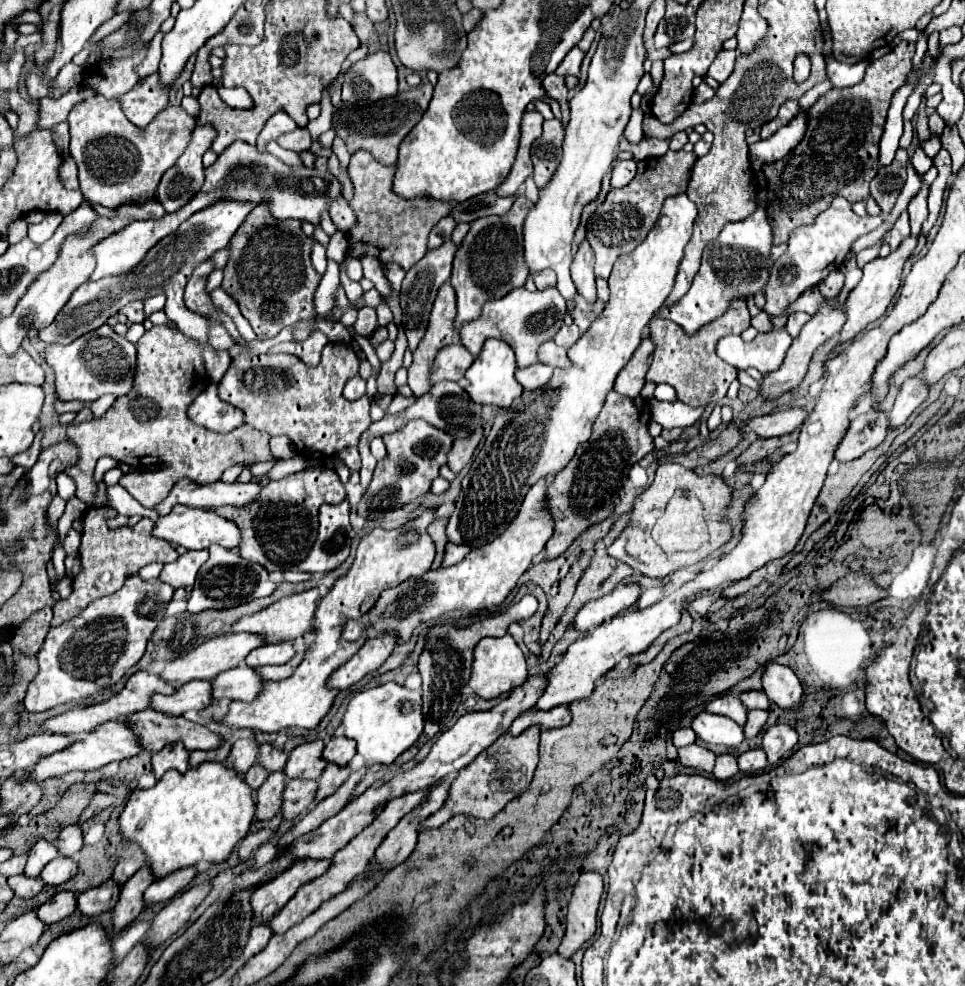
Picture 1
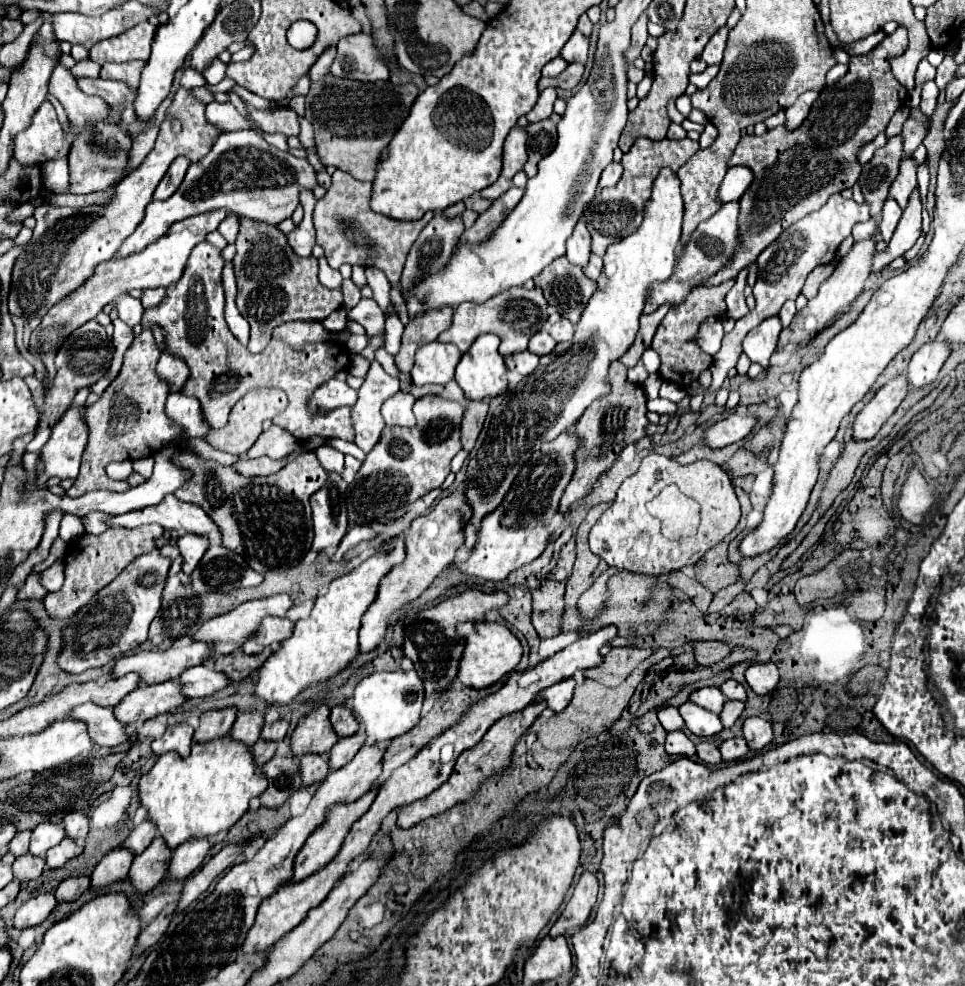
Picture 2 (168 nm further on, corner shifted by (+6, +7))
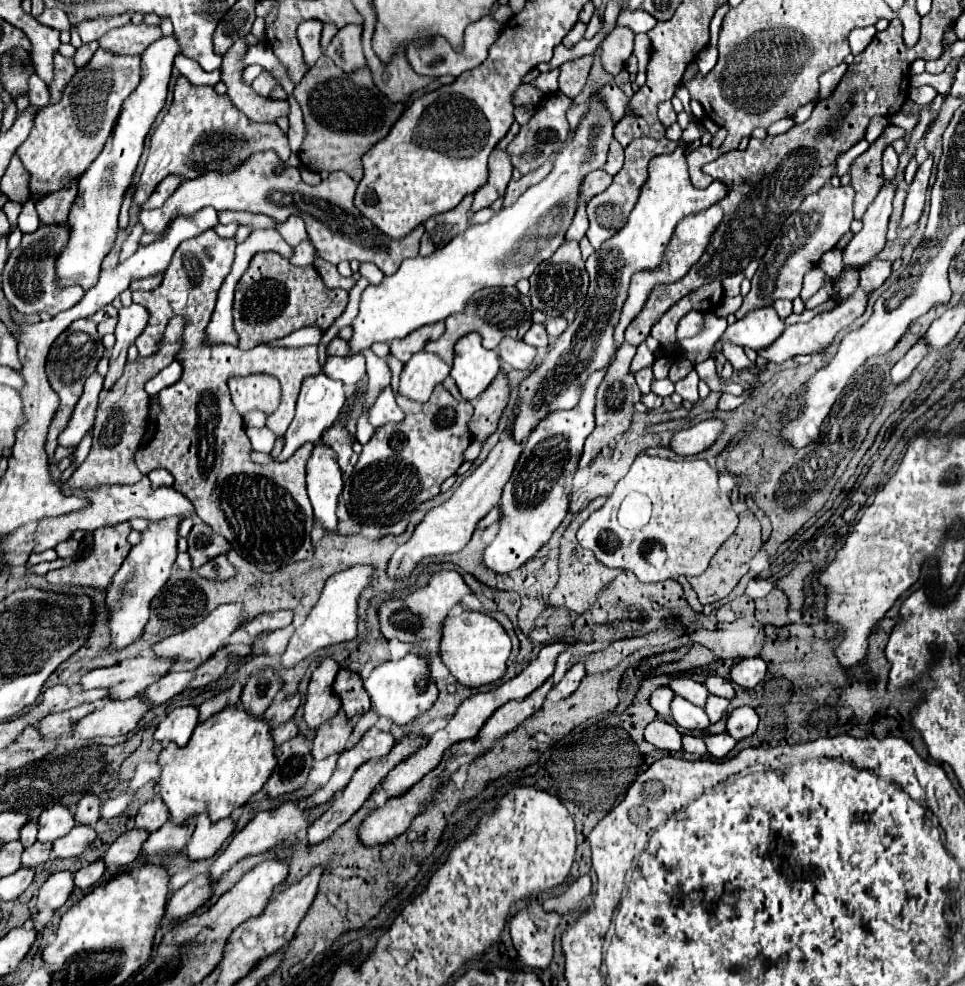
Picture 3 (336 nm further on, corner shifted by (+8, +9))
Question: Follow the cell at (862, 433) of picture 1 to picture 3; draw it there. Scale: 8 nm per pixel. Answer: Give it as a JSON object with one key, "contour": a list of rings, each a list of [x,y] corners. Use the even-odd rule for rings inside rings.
{"contour":[[[920,339],[894,367],[892,367],[892,371],[890,371],[890,381],[892,381],[892,385],[900,385],[900,383],[904,383],[910,375],[912,375],[912,371],[918,367],[918,363],[924,359],[924,355],[926,355],[926,345],[924,345],[924,341]]]}

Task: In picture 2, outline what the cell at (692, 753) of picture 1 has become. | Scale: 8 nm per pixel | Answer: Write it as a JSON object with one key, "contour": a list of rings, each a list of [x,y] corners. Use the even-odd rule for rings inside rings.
{"contour":[[[670,731],[666,735],[666,753],[668,755],[678,755],[678,757],[694,757],[696,755],[696,749],[694,749],[694,743],[682,733],[682,731]]]}

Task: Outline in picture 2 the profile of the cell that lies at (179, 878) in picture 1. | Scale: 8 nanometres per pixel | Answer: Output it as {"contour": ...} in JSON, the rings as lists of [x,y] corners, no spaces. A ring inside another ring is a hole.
{"contour":[[[190,837],[190,841],[178,845],[178,849],[174,849],[168,873],[172,879],[186,879],[188,875],[192,875],[202,861],[206,859],[208,851],[210,851],[210,841],[208,837]]]}

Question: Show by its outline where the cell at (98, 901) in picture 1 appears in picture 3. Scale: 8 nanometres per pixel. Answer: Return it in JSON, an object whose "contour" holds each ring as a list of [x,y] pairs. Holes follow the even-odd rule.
{"contour":[[[132,829],[124,835],[120,835],[106,851],[106,855],[102,857],[106,869],[114,869],[114,867],[122,867],[122,865],[128,865],[132,863],[138,853],[140,853],[140,847],[142,843],[146,841],[148,833],[146,831],[140,831],[140,829]]]}

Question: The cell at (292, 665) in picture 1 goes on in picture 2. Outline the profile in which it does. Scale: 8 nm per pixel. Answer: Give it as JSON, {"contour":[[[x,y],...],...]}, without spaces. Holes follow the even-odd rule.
{"contour":[[[266,647],[262,653],[256,655],[246,655],[242,649],[236,649],[230,655],[222,655],[214,659],[214,669],[220,673],[226,673],[228,681],[238,681],[238,679],[246,679],[250,673],[254,673],[258,667],[262,667],[266,663],[266,659],[270,657],[272,649]]]}

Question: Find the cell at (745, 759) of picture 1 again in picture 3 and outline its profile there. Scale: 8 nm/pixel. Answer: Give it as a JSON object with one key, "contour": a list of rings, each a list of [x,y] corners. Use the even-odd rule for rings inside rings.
{"contour":[[[728,733],[710,735],[710,737],[706,737],[706,747],[708,747],[708,753],[712,757],[724,759],[736,747],[736,739],[732,739]]]}

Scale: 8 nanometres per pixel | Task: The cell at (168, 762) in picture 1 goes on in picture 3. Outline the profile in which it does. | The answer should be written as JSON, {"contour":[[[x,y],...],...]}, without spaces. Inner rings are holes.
{"contour":[[[178,707],[172,709],[158,725],[154,739],[162,745],[174,741],[178,747],[184,747],[198,725],[198,709],[196,707]]]}

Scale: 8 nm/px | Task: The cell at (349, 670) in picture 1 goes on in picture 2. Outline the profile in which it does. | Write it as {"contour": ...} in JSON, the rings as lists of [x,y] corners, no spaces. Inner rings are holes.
{"contour":[[[462,491],[462,493],[452,493],[440,499],[430,513],[420,515],[418,519],[412,521],[406,533],[406,559],[400,565],[396,565],[380,581],[378,595],[362,617],[362,629],[360,629],[360,651],[362,653],[374,649],[382,641],[386,633],[388,617],[396,609],[400,609],[404,603],[410,603],[416,597],[420,597],[420,593],[428,589],[428,585],[438,577],[438,573],[444,571],[454,561],[458,547],[464,543],[464,523],[466,523],[464,511],[472,515],[472,507],[468,505],[468,499]]]}

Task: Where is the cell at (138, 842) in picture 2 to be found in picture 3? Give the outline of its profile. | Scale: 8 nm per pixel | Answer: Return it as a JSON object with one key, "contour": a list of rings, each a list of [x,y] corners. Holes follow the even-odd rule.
{"contour":[[[160,797],[144,803],[136,815],[136,827],[144,829],[148,833],[158,831],[166,821],[168,821],[168,809],[164,807]]]}

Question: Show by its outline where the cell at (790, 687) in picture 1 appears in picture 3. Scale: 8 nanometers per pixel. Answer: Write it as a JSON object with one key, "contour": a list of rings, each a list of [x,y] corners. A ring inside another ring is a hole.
{"contour":[[[758,657],[756,659],[742,659],[730,671],[730,679],[746,689],[752,689],[758,683],[762,683],[764,677],[766,677],[766,663]]]}

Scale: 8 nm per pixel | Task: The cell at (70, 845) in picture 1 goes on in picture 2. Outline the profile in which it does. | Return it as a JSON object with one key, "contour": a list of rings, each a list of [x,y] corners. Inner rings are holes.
{"contour":[[[74,811],[74,813],[68,813],[66,819],[64,819],[64,827],[66,827],[66,835],[68,837],[74,837],[76,841],[84,841],[86,835],[88,835],[88,829],[90,829],[90,819],[86,813],[82,811]]]}

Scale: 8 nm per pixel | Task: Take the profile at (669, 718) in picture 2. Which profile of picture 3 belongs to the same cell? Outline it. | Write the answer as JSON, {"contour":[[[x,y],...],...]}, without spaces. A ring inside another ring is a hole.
{"contour":[[[662,687],[662,689],[658,689],[658,691],[652,693],[650,705],[652,705],[652,709],[654,709],[658,715],[670,717],[670,703],[672,703],[672,697],[674,697],[674,693],[672,693],[668,687]]]}

